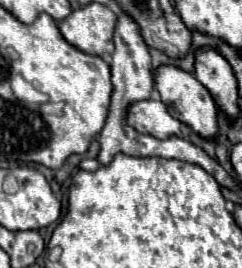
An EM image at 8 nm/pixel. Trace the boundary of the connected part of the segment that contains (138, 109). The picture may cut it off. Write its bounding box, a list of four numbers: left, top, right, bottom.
[126,98,182,140]

